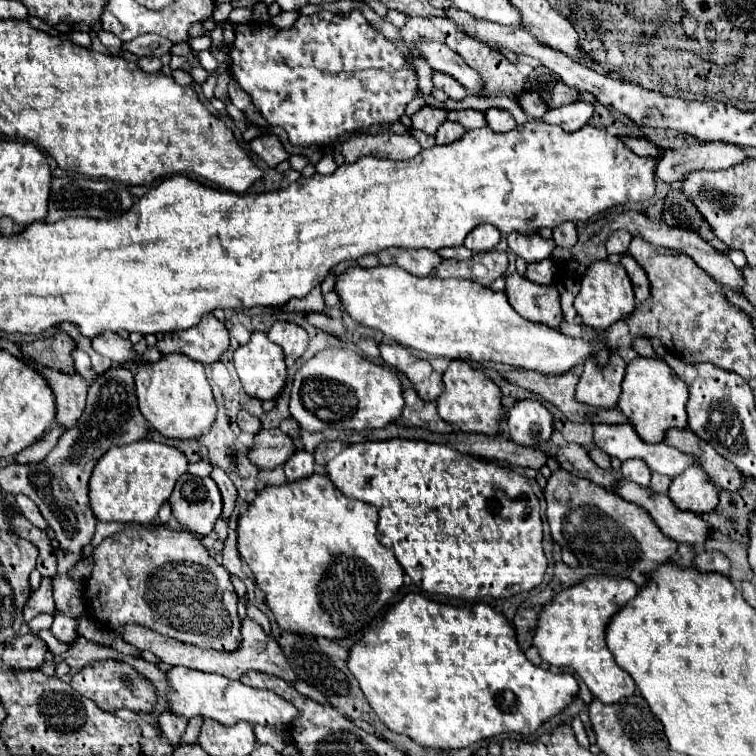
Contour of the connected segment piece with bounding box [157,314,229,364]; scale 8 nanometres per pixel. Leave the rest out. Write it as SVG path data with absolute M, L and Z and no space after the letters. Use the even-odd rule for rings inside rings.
M205 314L195 328L181 334L165 334L157 346L162 354L179 352L201 364L213 364L229 350L229 332L221 320L213 314Z

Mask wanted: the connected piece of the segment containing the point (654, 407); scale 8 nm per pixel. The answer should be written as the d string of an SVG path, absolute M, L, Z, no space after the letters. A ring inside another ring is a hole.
M637 356L627 364L627 374L623 380L623 392L619 398L619 408L639 434L643 442L659 444L665 440L669 428L685 430L687 426L687 384L677 378L677 374L661 358L641 358Z

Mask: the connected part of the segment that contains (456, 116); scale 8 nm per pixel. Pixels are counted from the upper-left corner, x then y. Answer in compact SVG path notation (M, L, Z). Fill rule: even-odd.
M467 108L467 110L451 110L449 112L449 120L453 122L459 122L463 128L467 130L473 130L473 128L483 128L487 126L485 122L485 114L479 112L479 110L473 110L473 108Z

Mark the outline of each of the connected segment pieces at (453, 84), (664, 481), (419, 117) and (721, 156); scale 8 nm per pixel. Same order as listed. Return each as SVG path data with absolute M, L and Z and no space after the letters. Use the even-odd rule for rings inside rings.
M435 72L435 76L433 76L433 86L439 88L439 90L443 90L443 92L445 92L451 100L455 100L455 102L461 102L461 100L467 96L465 88L461 88L461 84L457 84L457 80L453 80L451 76L445 76L445 74L441 74L441 72Z
M653 474L653 478L651 478L651 484L649 484L649 488L653 490L653 492L661 492L661 494L665 494L667 492L667 488L671 486L671 476L663 476L663 474Z
M425 106L417 114L413 114L413 128L421 130L425 134L435 134L445 120L447 120L447 110L441 110L435 106Z
M729 142L685 144L675 150L665 150L657 164L657 178L663 182L683 180L685 172L693 170L723 170L745 160L745 152Z

